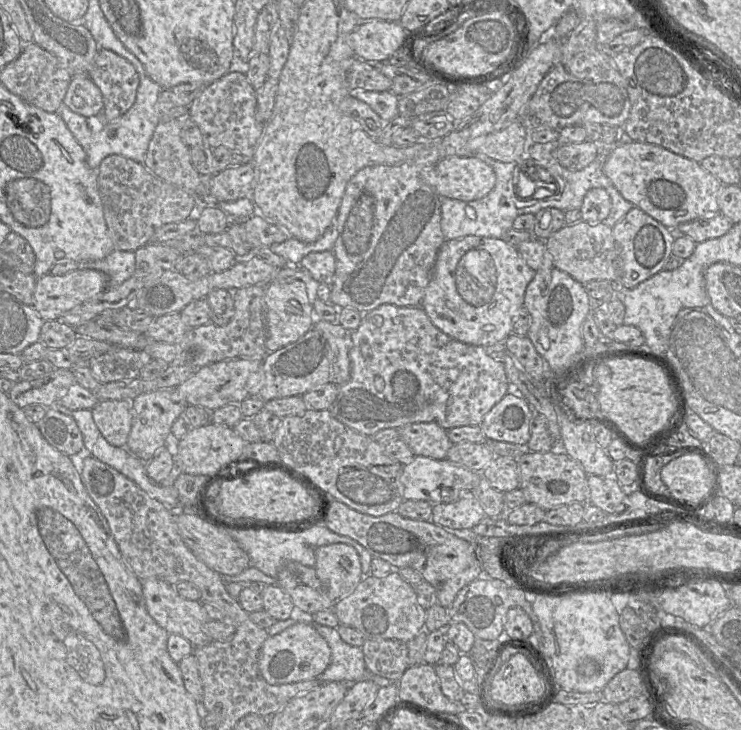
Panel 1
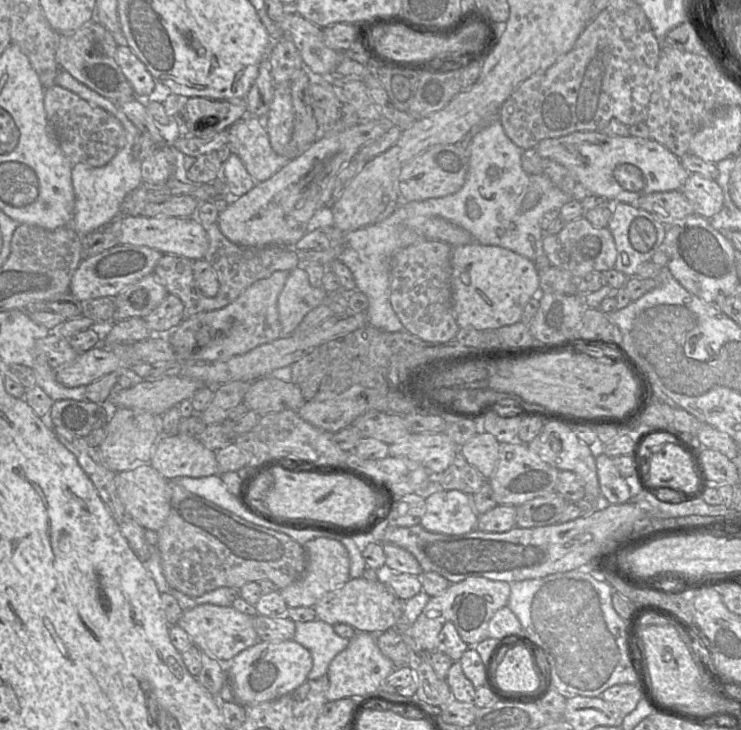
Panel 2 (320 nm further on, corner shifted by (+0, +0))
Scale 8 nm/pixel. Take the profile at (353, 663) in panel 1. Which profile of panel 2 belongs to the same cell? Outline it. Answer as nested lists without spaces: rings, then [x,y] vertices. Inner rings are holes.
[[[319,619],[295,624],[293,640],[307,648],[313,659],[308,680],[320,678],[327,674],[331,661],[347,648],[350,639],[339,636],[332,625]]]

